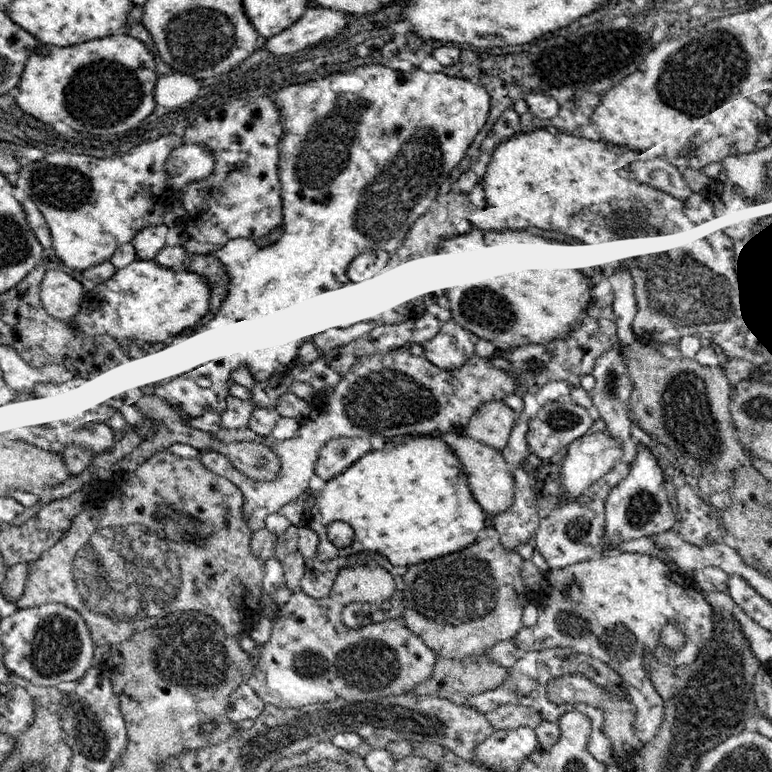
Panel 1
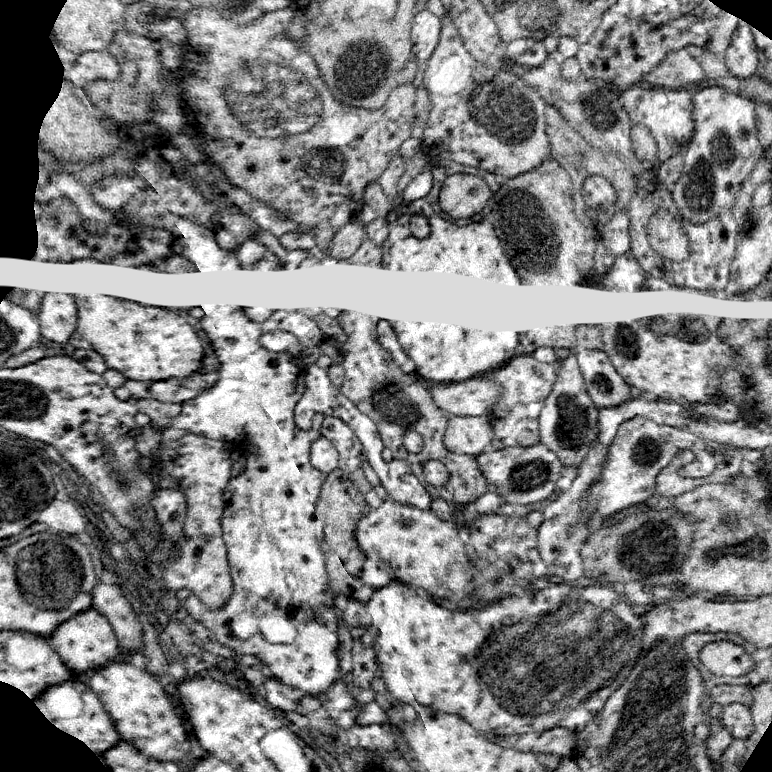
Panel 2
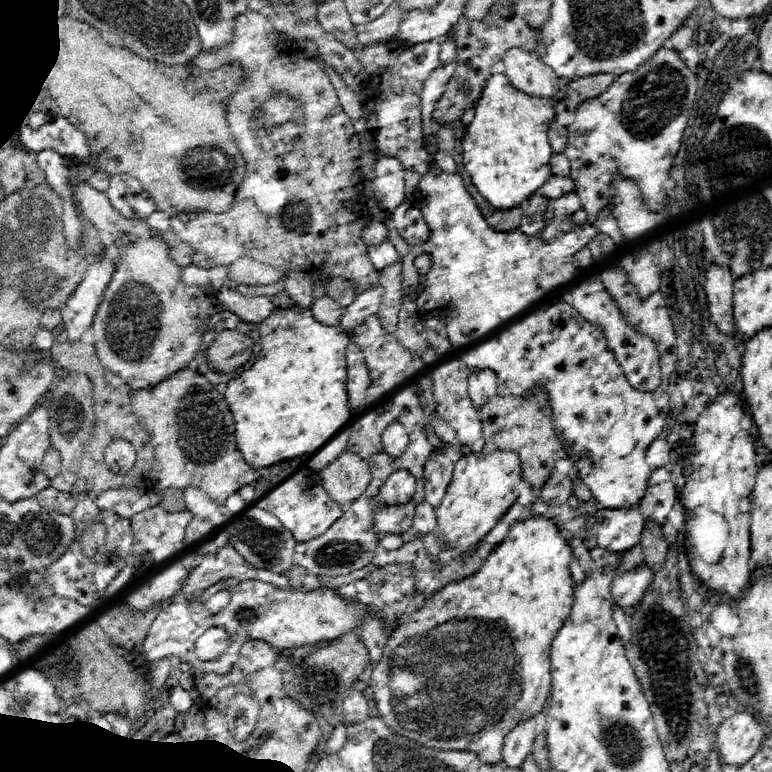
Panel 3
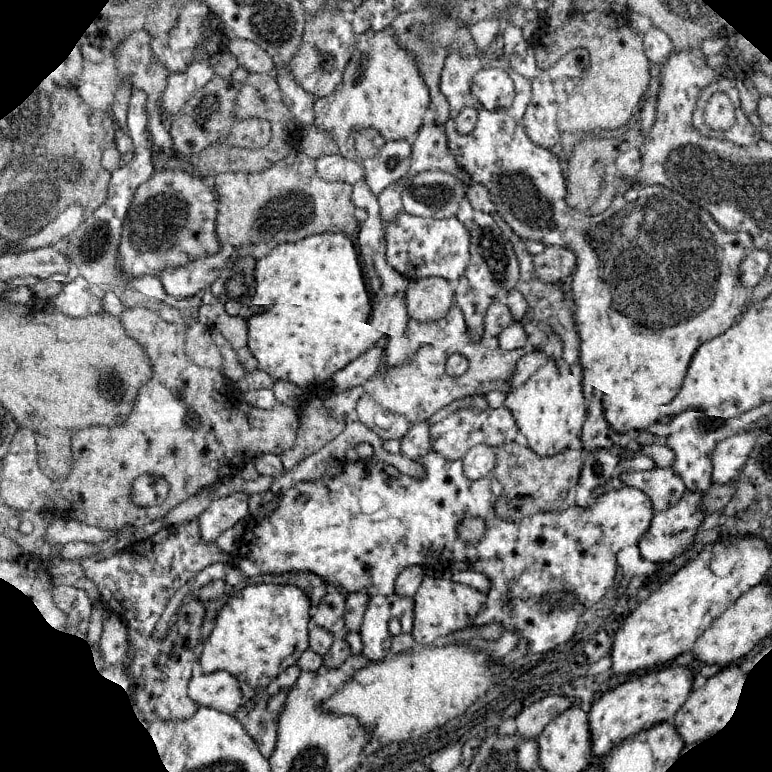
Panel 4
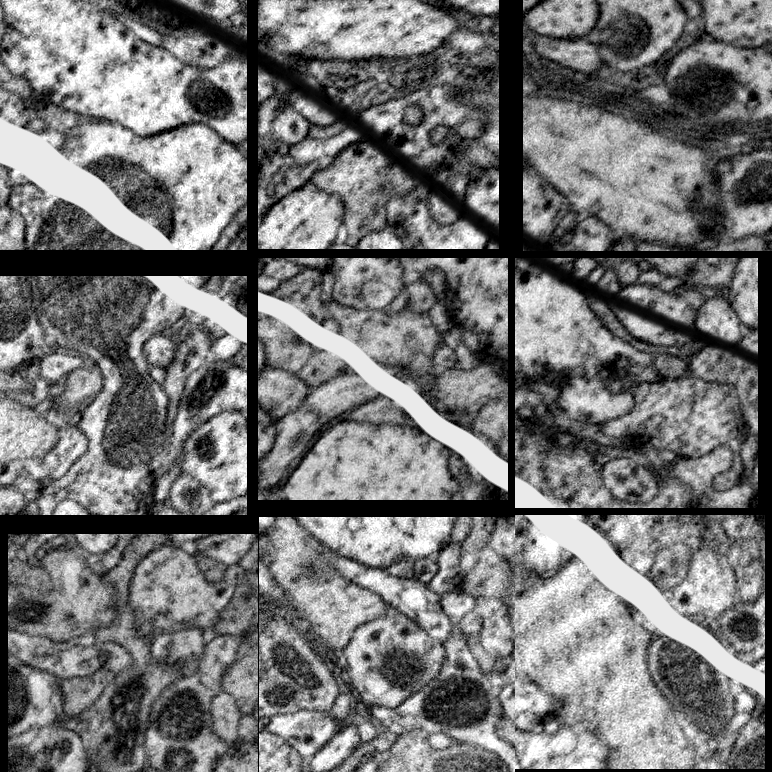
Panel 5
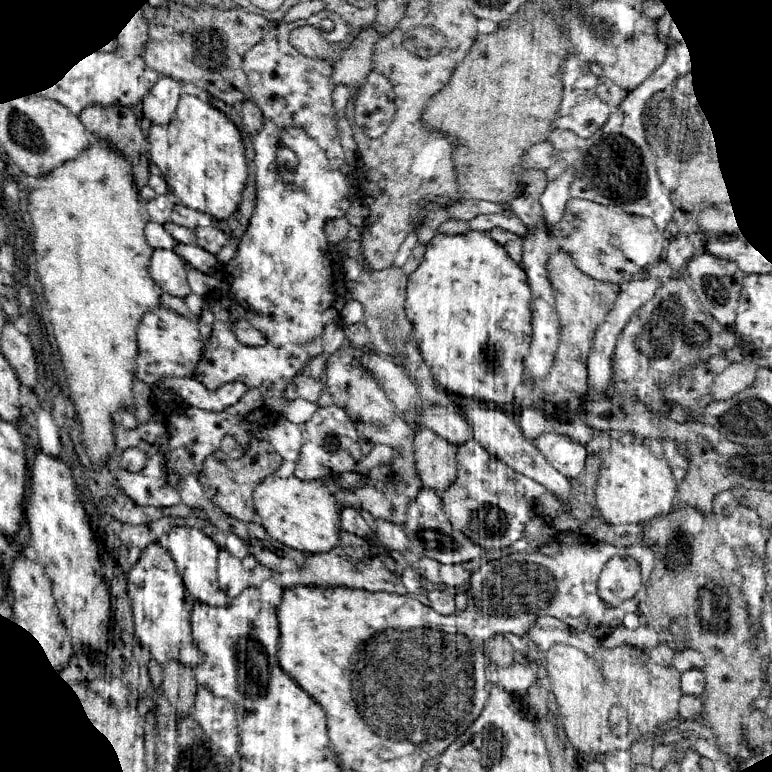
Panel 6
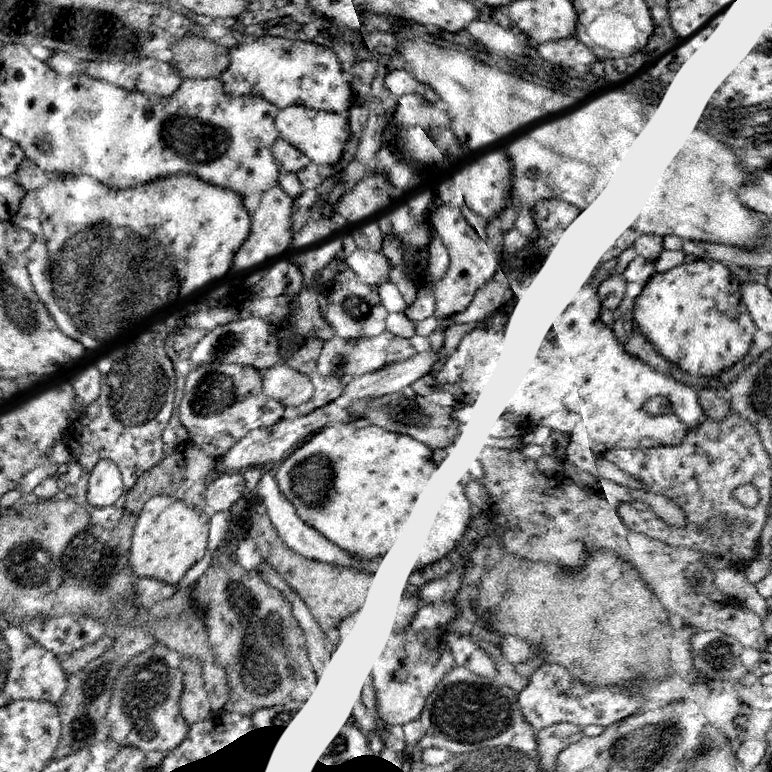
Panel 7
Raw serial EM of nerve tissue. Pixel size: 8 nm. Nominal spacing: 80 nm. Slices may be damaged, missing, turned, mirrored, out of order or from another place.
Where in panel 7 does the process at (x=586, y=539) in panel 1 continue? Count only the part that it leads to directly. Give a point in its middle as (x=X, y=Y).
(x=220, y=493)

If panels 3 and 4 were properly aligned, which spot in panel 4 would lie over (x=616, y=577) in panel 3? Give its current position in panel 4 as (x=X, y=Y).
(x=700, y=456)

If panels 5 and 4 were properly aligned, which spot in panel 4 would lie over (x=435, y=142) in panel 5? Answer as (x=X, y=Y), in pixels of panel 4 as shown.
(x=535, y=600)

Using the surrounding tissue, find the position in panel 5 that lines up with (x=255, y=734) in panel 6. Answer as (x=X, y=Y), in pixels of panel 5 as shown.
(x=155, y=65)

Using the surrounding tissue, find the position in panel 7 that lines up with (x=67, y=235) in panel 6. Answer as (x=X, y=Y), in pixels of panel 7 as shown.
(x=619, y=132)

